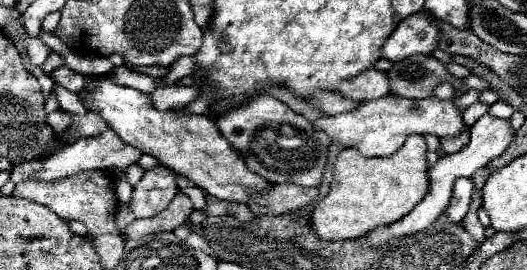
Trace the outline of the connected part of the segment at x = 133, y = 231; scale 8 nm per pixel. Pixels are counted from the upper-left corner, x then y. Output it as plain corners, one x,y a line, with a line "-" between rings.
177,192
171,204
157,216
145,218
145,220
133,220
127,226
127,238
143,238
147,234
157,234
157,232
173,232
177,226
185,224
189,214
193,212
193,204
189,196

